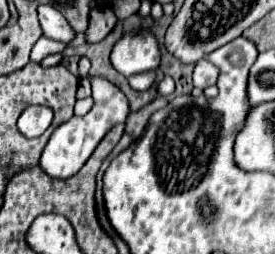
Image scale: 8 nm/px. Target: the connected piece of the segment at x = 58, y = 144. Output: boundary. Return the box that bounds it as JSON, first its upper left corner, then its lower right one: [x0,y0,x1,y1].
[39,78,129,180]

